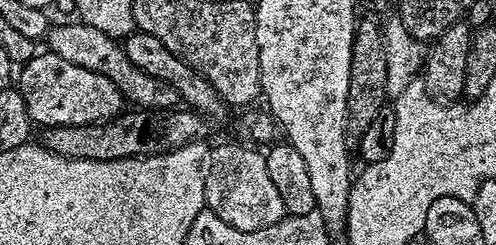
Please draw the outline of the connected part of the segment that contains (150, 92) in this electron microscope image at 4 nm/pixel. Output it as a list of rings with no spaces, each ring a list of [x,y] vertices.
[[[73,21],[73,23],[60,23],[49,26],[46,36],[47,50],[51,54],[62,57],[62,61],[70,61],[70,65],[82,65],[82,69],[90,69],[94,73],[102,73],[124,96],[129,104],[140,109],[150,111],[166,111],[175,108],[178,103],[178,92],[169,83],[162,81],[158,77],[150,77],[138,69],[126,57],[123,46],[117,40],[112,39],[102,29],[94,29],[90,25]]]

